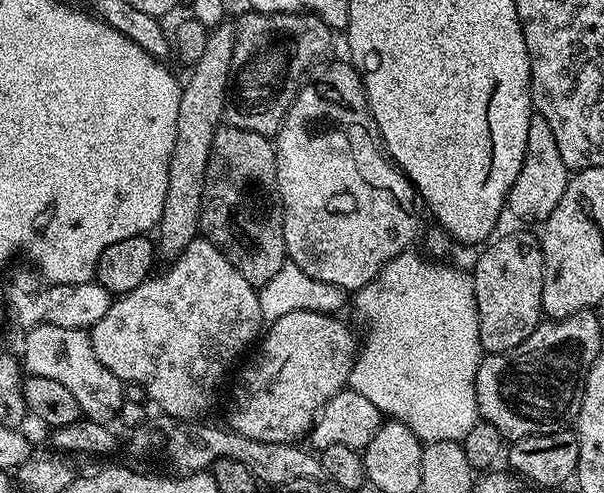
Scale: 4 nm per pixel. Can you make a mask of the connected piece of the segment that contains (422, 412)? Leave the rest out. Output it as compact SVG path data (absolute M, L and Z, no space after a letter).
M406 251L399 254L398 257L393 257L392 260L386 261L380 273L373 280L367 282L362 289L356 290L354 297L357 298L354 301L352 298L351 305L354 305L365 316L365 321L369 324L369 338L366 339L365 345L363 341L363 348L360 350L359 356L354 360L353 370L349 372L347 385L348 388L354 389L359 395L363 395L363 399L369 400L370 403L375 403L375 407L386 418L402 421L422 443L430 441L462 442L467 435L467 431L471 431L471 427L475 427L479 420L477 400L475 399L475 375L481 366L483 350L479 339L479 315L477 314L477 304L475 303L473 278L466 270L464 273L463 270L456 269L453 265L441 265L445 263L426 259L420 252L418 252L419 254L413 252Z

